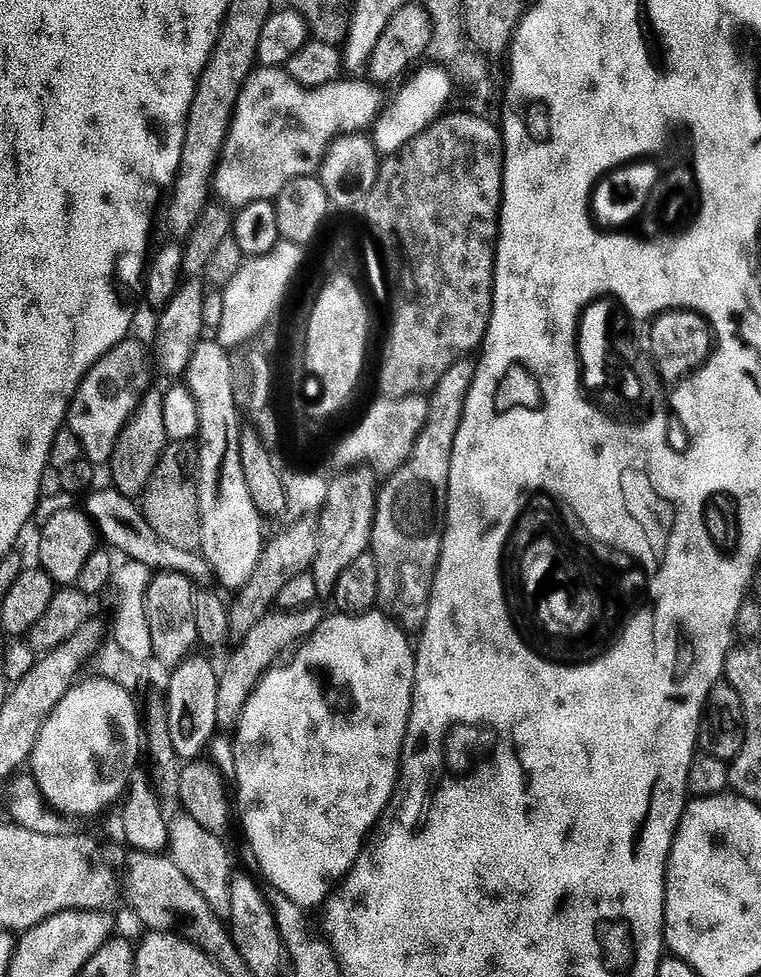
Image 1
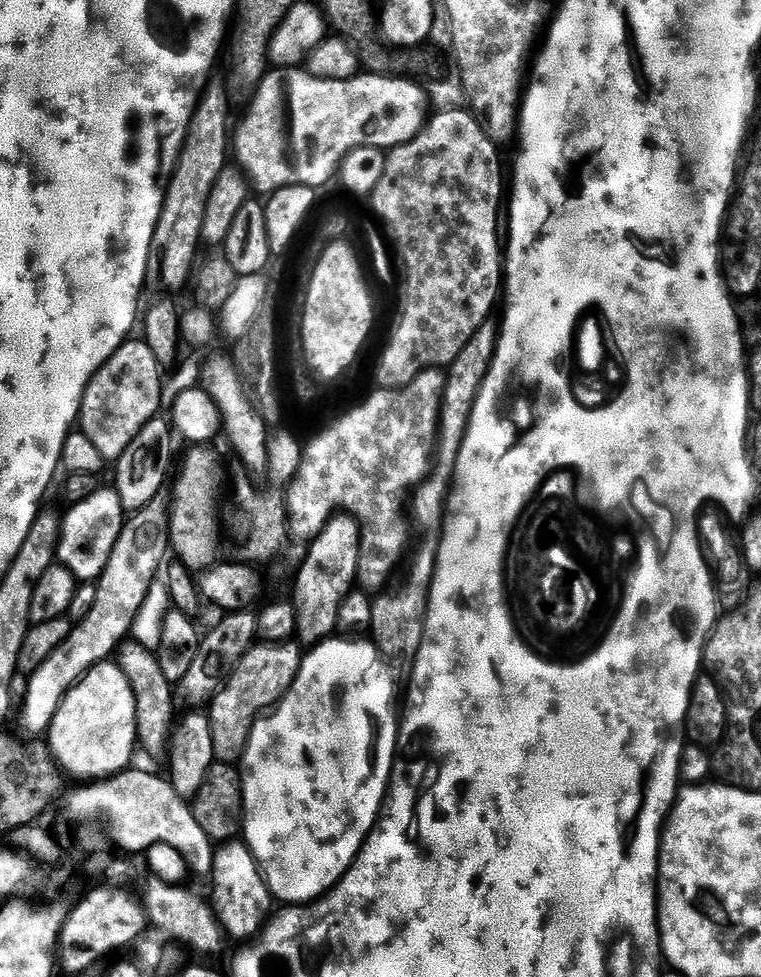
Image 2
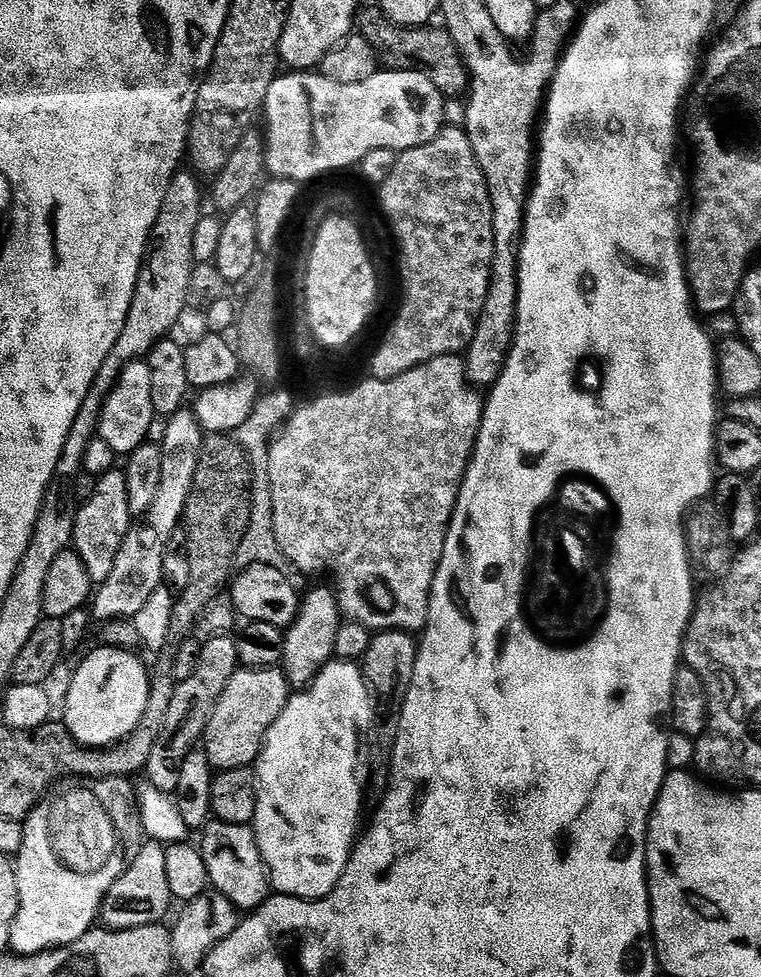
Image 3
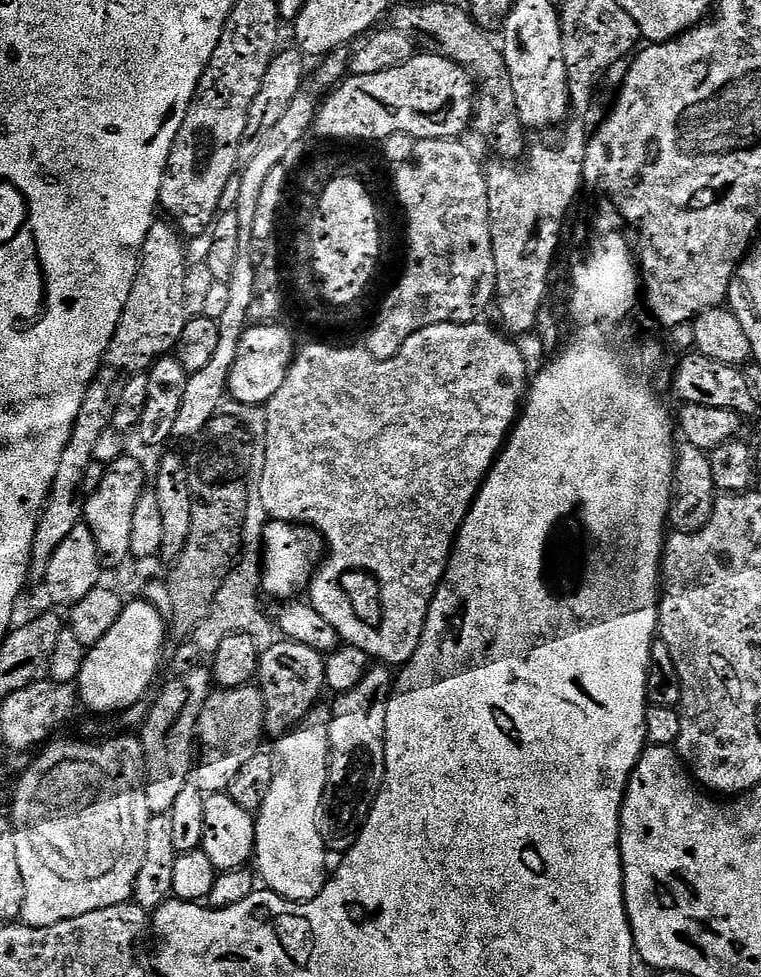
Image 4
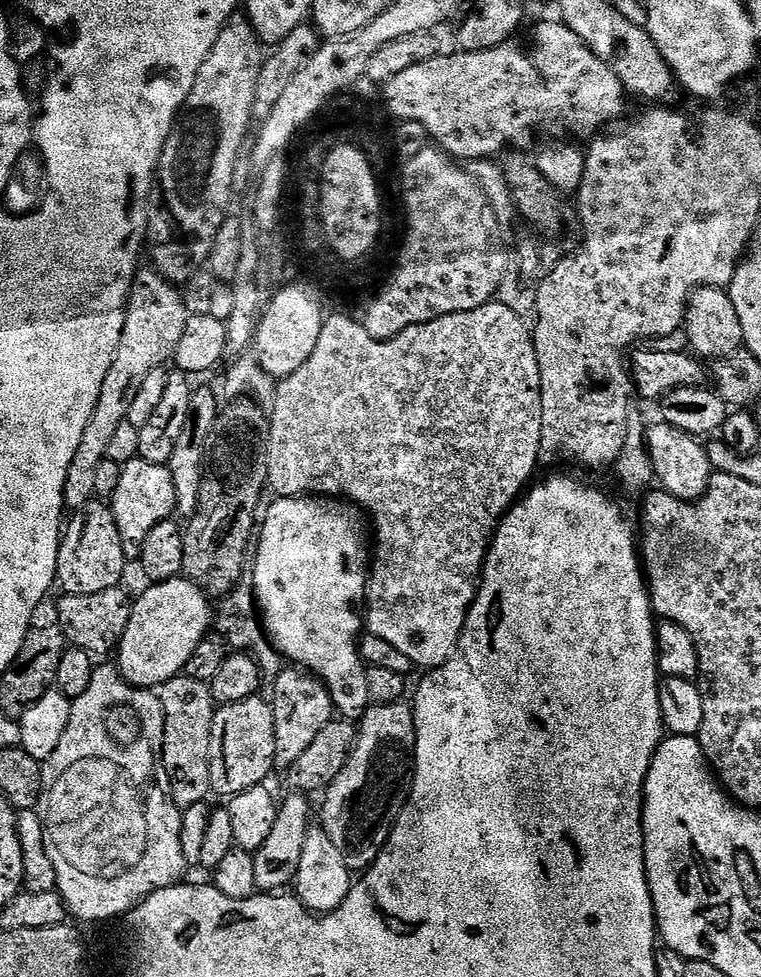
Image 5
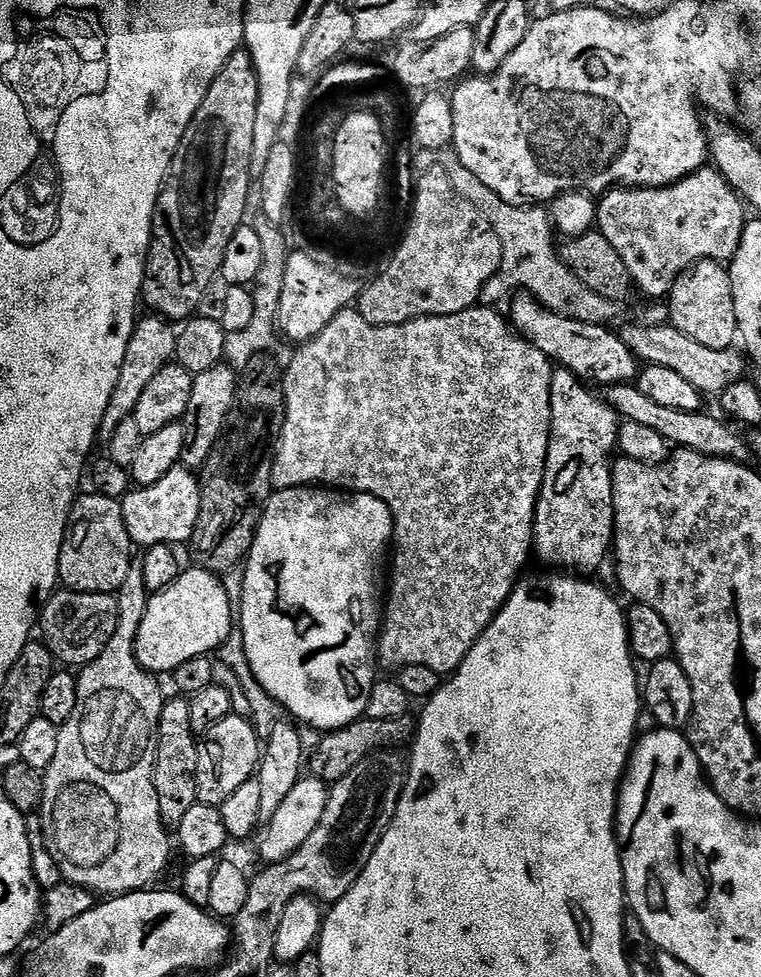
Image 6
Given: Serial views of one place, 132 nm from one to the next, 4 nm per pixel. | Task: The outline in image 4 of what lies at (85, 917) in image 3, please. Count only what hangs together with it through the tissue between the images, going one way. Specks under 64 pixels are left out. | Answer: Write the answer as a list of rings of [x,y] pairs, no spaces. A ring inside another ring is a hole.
[[[12,828],[12,849],[18,858],[19,872],[24,878],[27,898],[24,899],[24,908],[21,912],[25,925],[33,928],[52,928],[62,921],[74,920],[90,912],[99,911],[106,907],[116,907],[129,903],[135,895],[137,878],[140,869],[136,868],[136,853],[120,852],[118,860],[96,878],[84,880],[68,880],[60,872],[56,872],[48,862],[42,858],[42,852],[22,837],[22,828]]]

